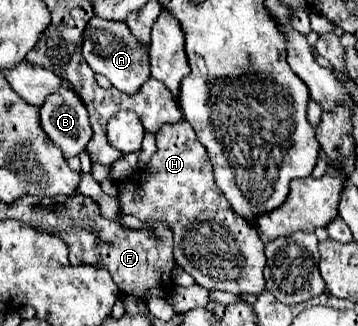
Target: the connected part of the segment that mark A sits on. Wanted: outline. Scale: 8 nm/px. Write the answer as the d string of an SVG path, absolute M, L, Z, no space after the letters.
M95 16L95 20L89 22L89 28L85 28L83 56L85 62L93 68L93 72L103 74L117 90L125 94L137 94L145 80L151 76L147 46L141 44L131 32L121 30L125 30L125 22L113 22Z

